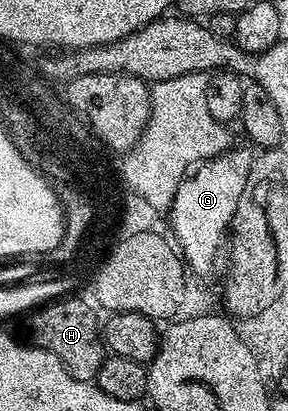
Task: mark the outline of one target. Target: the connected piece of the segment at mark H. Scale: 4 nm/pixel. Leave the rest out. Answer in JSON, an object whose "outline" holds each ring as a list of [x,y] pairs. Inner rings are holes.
{"outline":[[[49,301],[35,308],[30,318],[32,320],[28,323],[27,338],[31,346],[54,353],[54,357],[58,357],[58,361],[66,365],[70,377],[78,381],[91,383],[97,378],[106,358],[106,348],[102,338],[102,328],[93,322],[92,314],[89,314],[84,306],[80,306],[80,303],[54,304]]]}

